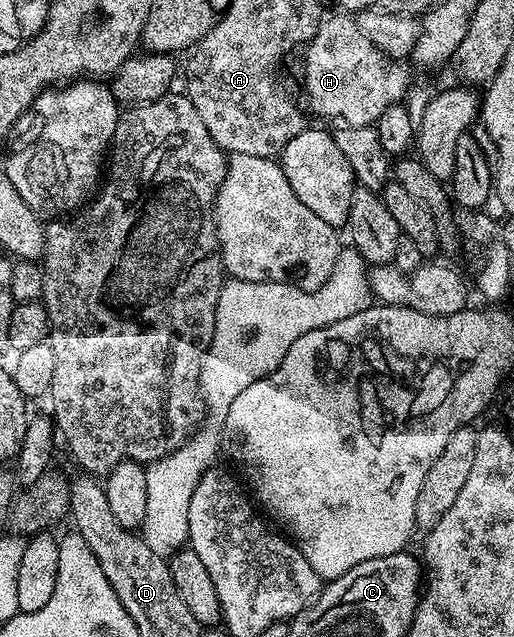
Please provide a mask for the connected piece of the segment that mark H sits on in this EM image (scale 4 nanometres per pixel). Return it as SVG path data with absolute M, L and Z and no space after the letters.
M321 21L314 37L303 48L304 54L304 95L308 98L307 110L320 119L329 119L333 125L346 127L371 127L382 117L382 112L391 103L401 102L410 90L404 63L388 58L360 32L355 22L328 23Z

